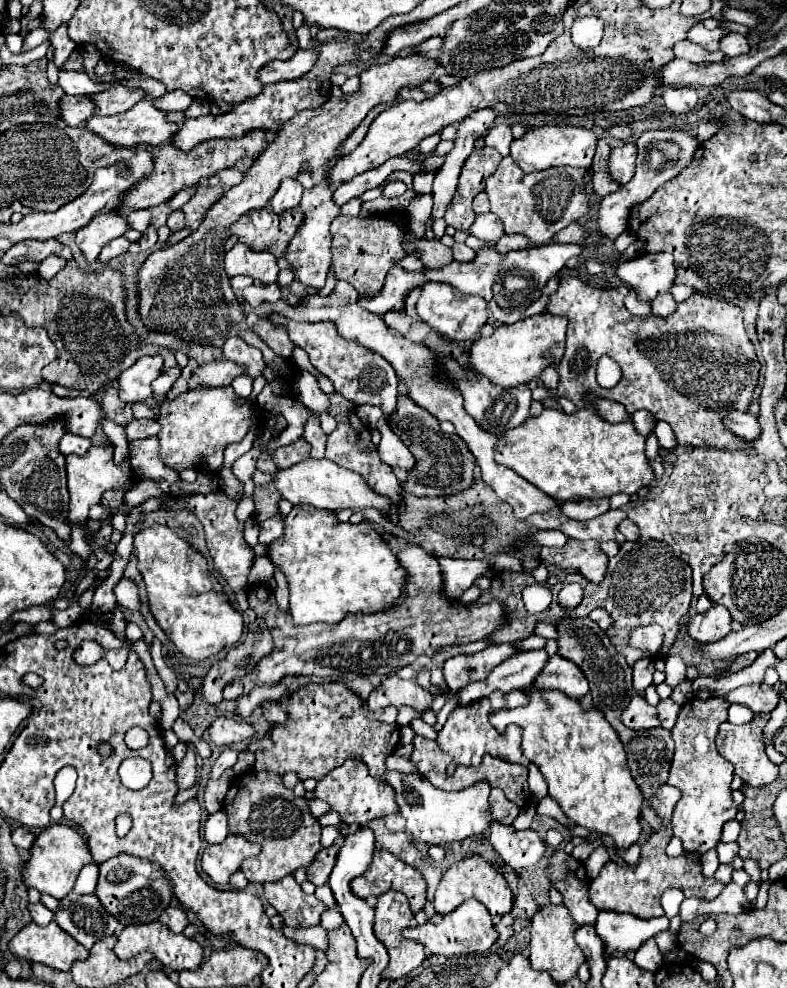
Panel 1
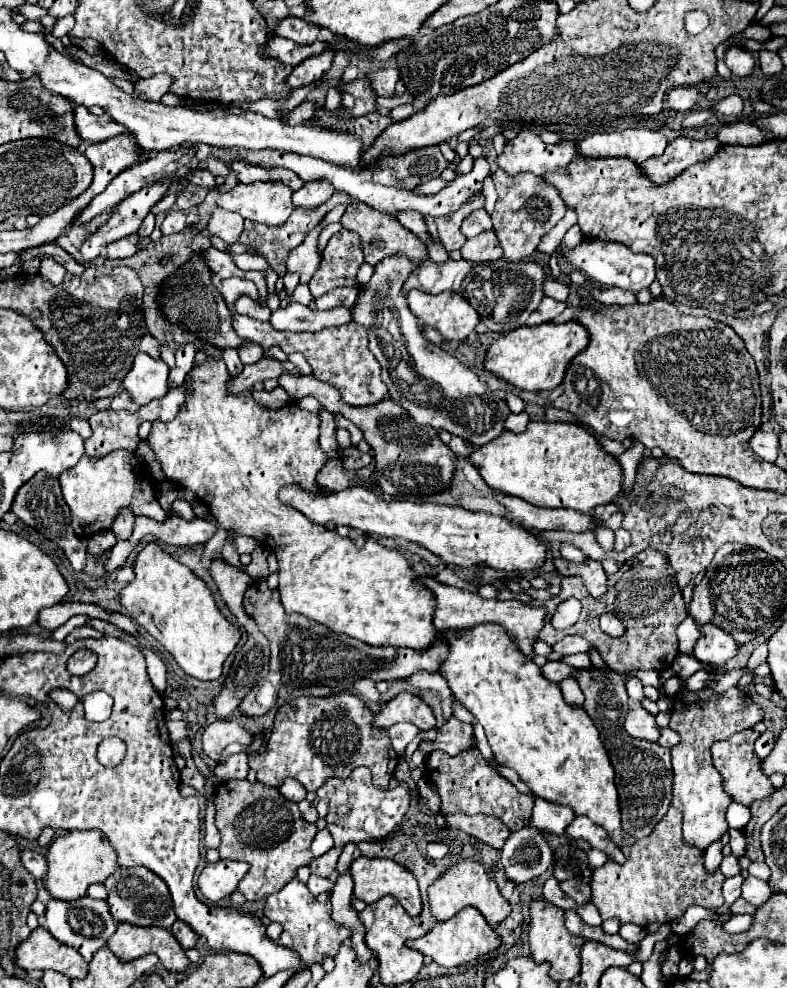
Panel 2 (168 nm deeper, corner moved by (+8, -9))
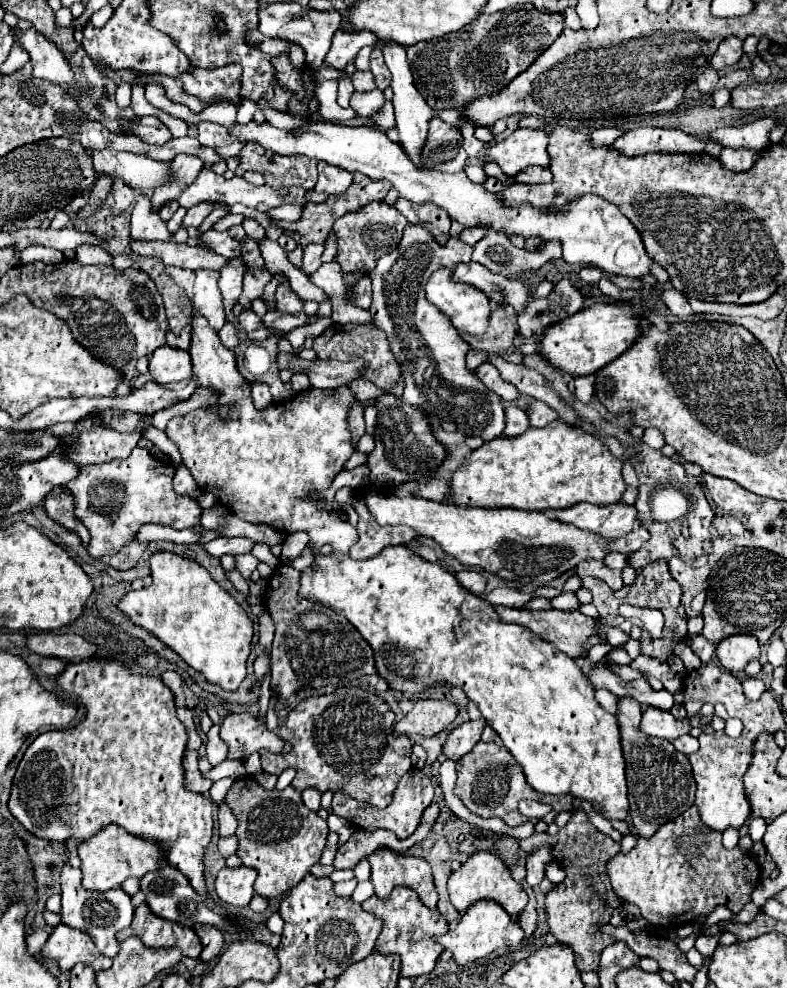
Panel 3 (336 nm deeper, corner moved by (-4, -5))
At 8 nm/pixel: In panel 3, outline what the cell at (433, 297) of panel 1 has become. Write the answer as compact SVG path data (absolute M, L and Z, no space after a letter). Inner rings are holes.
M442 268L436 274L432 274L432 278L426 284L426 298L428 298L428 302L434 304L442 314L446 314L450 318L452 326L458 332L468 332L468 334L482 336L486 332L486 328L488 328L488 318L490 318L490 312L492 312L490 310L490 300L476 286L454 282L450 278L450 274L452 274L450 268Z

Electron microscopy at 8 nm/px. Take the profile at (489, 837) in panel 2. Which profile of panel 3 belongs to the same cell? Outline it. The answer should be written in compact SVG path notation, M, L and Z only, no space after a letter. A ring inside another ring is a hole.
M580 810L572 812L570 822L558 832L558 836L550 836L546 832L540 832L540 834L536 832L534 836L530 836L526 840L518 840L518 842L524 852L536 850L536 846L550 846L554 860L558 864L562 864L562 868L566 870L568 878L546 894L548 926L558 942L562 942L574 950L576 968L580 972L598 970L602 950L616 942L614 936L604 934L602 930L598 930L598 926L608 924L612 912L622 906L622 900L614 894L610 880L606 876L606 864L612 856L616 856L620 852L620 842L614 842L610 836L598 832L592 826L592 822L588 820L588 814L580 812Z

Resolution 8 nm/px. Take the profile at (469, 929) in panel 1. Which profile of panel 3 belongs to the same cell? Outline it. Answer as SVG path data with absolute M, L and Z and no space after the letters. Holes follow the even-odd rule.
M480 900L468 908L468 912L460 918L454 930L448 930L444 936L438 936L436 942L442 944L446 950L450 950L458 964L468 964L488 956L496 948L518 946L522 938L524 938L524 930L520 928L518 922L512 920L510 914L506 914L506 910L500 904L496 904L494 900Z

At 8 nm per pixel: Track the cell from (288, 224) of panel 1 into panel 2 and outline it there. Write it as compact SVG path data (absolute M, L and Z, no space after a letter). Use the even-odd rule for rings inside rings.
M336 192L326 204L322 204L322 206L318 206L318 208L314 208L314 210L294 210L292 216L288 218L288 222L282 224L282 226L266 226L266 224L258 224L258 222L246 222L246 226L244 226L244 230L242 230L240 238L238 238L238 242L242 242L242 244L246 244L248 248L252 248L256 254L262 254L262 256L268 260L270 268L276 270L278 276L284 276L284 274L286 274L286 266L284 266L284 264L286 264L288 252L290 252L292 248L296 248L298 244L302 244L306 232L308 232L310 228L318 226L318 222L320 222L336 204L350 204L350 202L352 202L352 198L350 198L348 194Z

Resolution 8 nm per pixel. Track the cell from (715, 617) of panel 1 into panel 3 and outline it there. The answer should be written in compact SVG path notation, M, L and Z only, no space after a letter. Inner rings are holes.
M748 634L730 636L716 646L716 656L726 670L738 674L748 666L750 660L760 658L760 644L754 636Z

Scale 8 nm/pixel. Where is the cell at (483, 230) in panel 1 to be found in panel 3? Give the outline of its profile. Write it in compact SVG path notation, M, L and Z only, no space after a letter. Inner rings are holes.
M488 232L480 242L474 244L472 260L486 266L494 274L516 278L524 272L542 268L548 260L560 258L560 254L560 242L548 242L540 250L528 252L512 246L512 242L504 234Z

